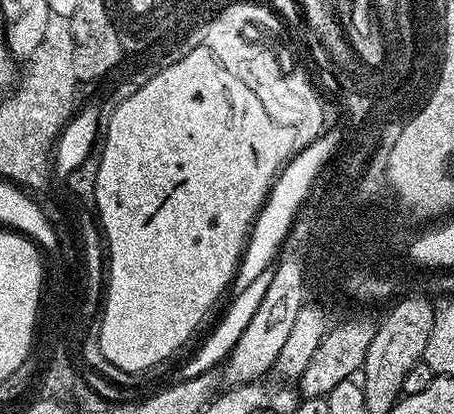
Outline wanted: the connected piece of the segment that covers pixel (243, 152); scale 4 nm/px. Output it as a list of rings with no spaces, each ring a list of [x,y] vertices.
[[[198,47],[180,61],[175,61],[169,68],[162,69],[132,97],[126,97],[126,101],[118,105],[110,119],[105,149],[102,150],[101,165],[98,167],[94,200],[94,208],[96,207],[97,213],[100,214],[98,223],[106,240],[106,294],[102,299],[102,314],[98,319],[98,346],[106,361],[110,361],[110,365],[118,365],[118,369],[123,371],[145,373],[144,371],[150,370],[151,367],[158,366],[195,333],[200,322],[208,319],[208,306],[224,286],[224,282],[227,282],[227,276],[231,275],[242,241],[245,239],[245,232],[248,231],[249,222],[253,220],[254,212],[257,210],[257,204],[261,204],[261,197],[271,190],[280,174],[282,160],[289,156],[290,136],[280,130],[280,127],[268,123],[268,115],[260,111],[264,102],[238,81],[231,71],[230,68],[224,68],[212,53]]]

